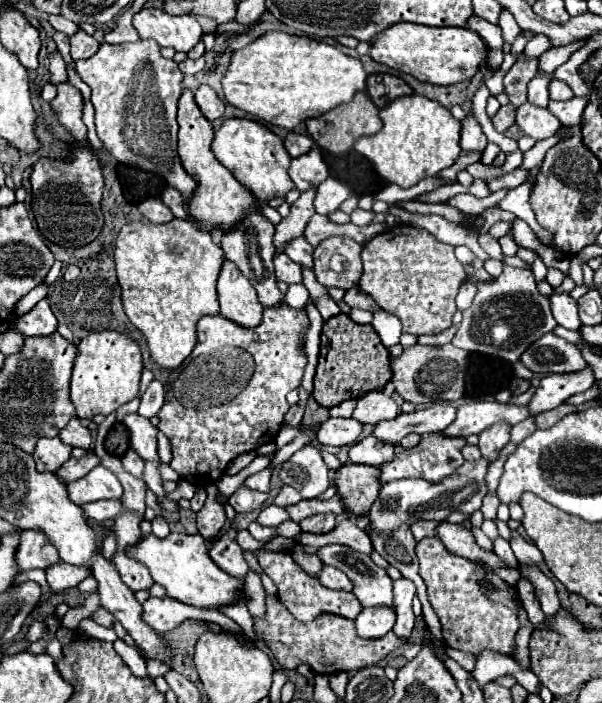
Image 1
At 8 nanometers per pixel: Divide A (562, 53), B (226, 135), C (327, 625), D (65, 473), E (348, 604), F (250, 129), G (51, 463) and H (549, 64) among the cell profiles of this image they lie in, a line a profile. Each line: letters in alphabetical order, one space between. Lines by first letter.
A H
B F
C
D
E
G

